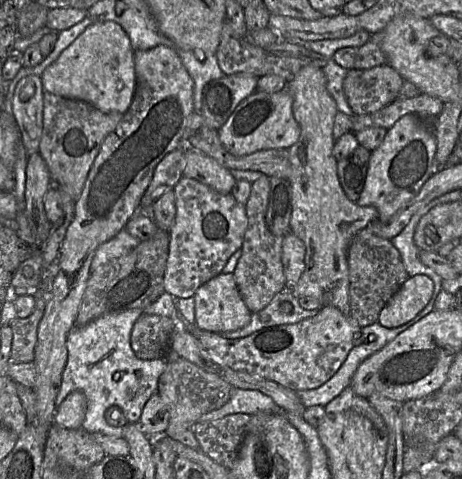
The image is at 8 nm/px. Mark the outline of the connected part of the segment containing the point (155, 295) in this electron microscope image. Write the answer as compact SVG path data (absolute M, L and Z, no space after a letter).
M163 229L140 244L125 256L111 259L97 270L91 271L80 304L76 325L84 326L108 313L121 313L145 309L165 293L164 275L169 250L169 235Z

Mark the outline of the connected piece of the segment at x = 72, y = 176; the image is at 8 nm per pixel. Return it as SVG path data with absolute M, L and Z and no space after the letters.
M44 92L43 133L39 153L46 161L53 182L61 184L73 198L73 214L68 226L74 218L75 202L83 191L101 144L106 136L115 130L123 114L117 111L104 112L86 101Z

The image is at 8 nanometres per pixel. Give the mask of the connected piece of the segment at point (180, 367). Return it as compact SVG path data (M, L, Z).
M170 351L167 366L159 377L158 392L168 403L170 420L165 434L194 450L201 450L193 431L200 416L222 407L230 399L234 387L217 374L188 361Z

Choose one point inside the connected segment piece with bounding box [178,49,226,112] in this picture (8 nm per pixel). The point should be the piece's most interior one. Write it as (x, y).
(203, 69)

